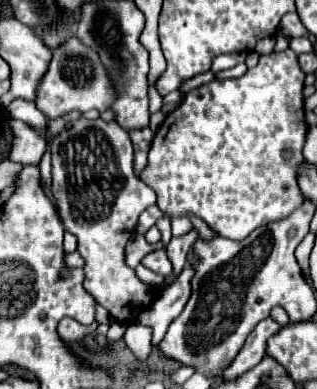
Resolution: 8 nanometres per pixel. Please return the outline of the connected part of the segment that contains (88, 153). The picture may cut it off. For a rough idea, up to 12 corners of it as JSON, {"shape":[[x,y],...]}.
{"shape":[[80,119],[54,137],[52,191],[84,289],[130,323],[158,295],[124,265],[156,203],[130,135]]}

